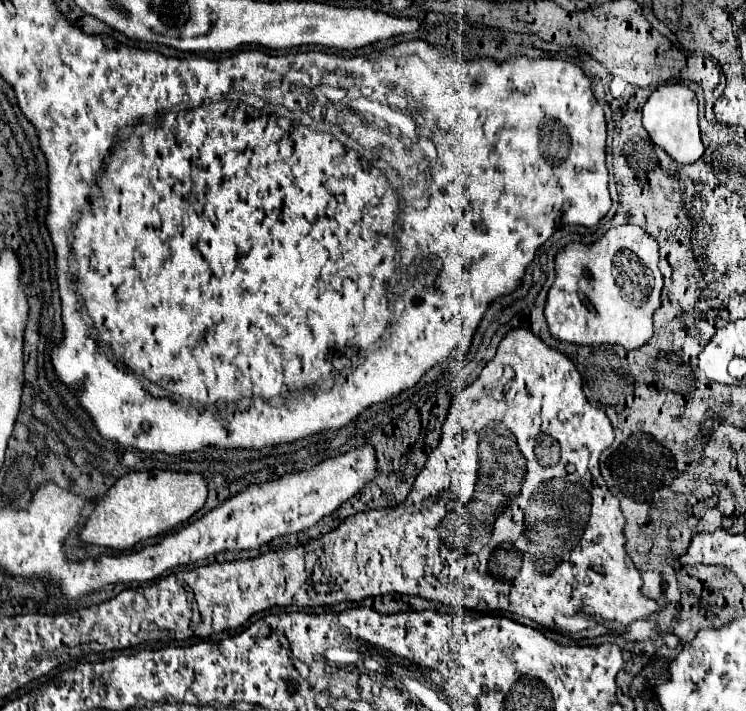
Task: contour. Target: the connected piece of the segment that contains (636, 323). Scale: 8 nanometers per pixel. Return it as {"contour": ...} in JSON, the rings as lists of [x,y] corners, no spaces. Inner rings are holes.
{"contour":[[[622,224],[610,228],[598,242],[592,244],[571,243],[556,254],[556,280],[548,292],[544,316],[550,326],[550,334],[558,340],[580,344],[580,346],[600,346],[618,344],[626,350],[640,348],[652,336],[652,314],[660,306],[660,292],[664,288],[664,278],[660,274],[658,242],[646,234],[640,226]]]}

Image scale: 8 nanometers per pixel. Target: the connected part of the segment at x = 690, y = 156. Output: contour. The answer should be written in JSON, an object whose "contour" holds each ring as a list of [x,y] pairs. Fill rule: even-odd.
{"contour":[[[684,84],[658,86],[648,98],[648,102],[644,104],[642,122],[652,142],[660,146],[678,164],[692,164],[702,156],[704,146],[700,140],[700,128],[698,128],[698,100],[688,86]]]}

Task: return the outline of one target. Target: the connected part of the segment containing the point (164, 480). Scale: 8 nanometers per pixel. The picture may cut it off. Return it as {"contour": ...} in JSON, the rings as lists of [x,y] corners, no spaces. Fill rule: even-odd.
{"contour":[[[130,472],[122,476],[82,528],[82,540],[114,550],[128,550],[136,542],[166,532],[190,520],[208,500],[208,478],[194,472]]]}

